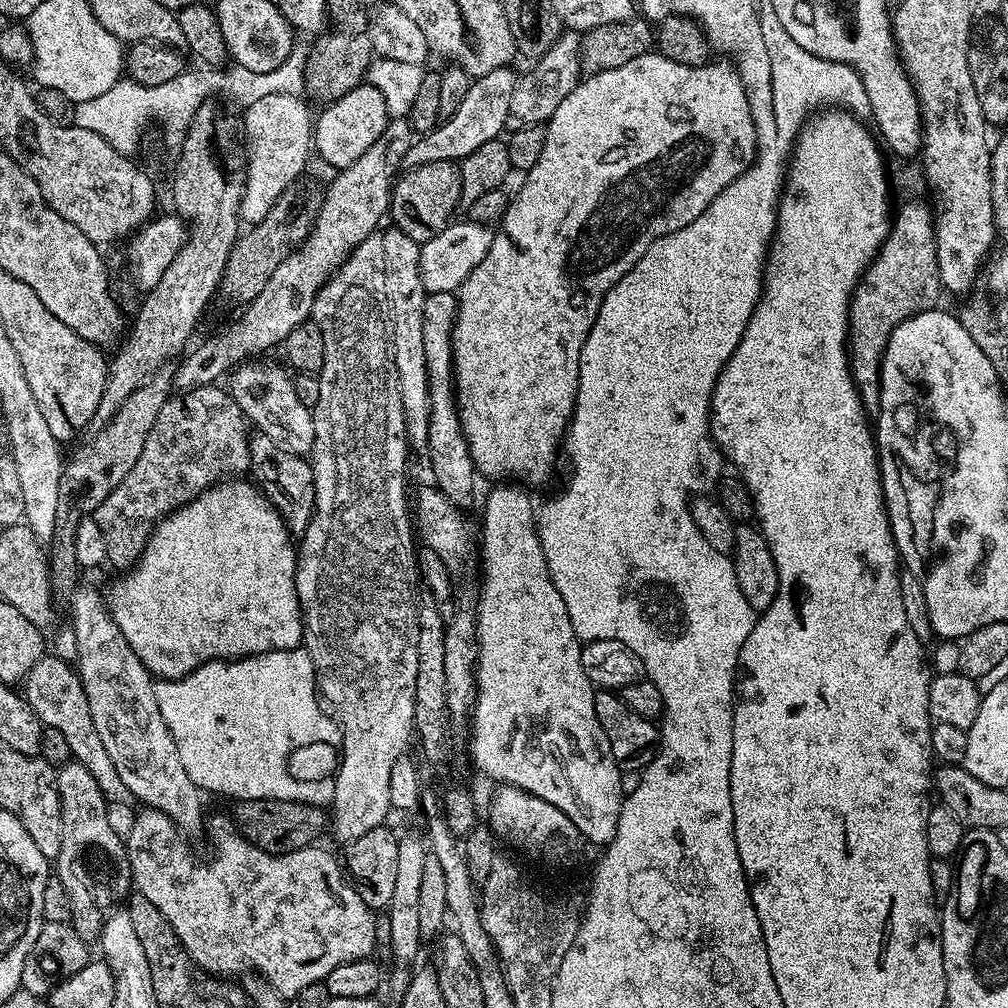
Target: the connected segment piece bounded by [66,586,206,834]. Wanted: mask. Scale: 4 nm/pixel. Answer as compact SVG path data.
M77 586L66 604L72 611L70 627L78 642L74 668L86 690L86 702L90 702L94 730L98 730L106 754L118 769L118 778L126 782L133 801L141 800L141 805L166 814L181 832L201 831L206 824L205 797L190 782L190 774L186 774L182 758L178 758L178 746L174 746L174 738L158 710L152 673L136 657L122 630L118 630L101 593L99 596L92 588Z

